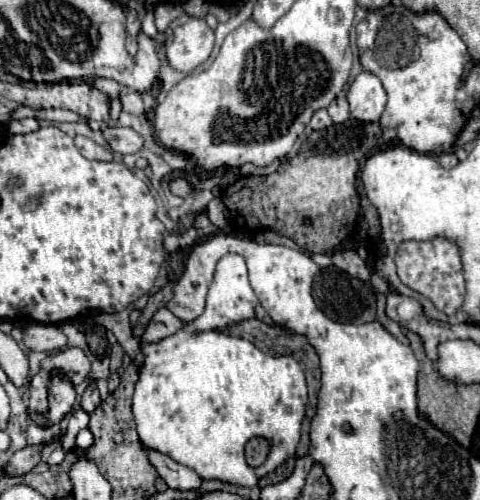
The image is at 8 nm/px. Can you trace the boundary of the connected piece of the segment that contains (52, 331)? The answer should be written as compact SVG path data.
M33 323L23 331L23 343L31 351L55 351L67 345L67 337L57 324Z

